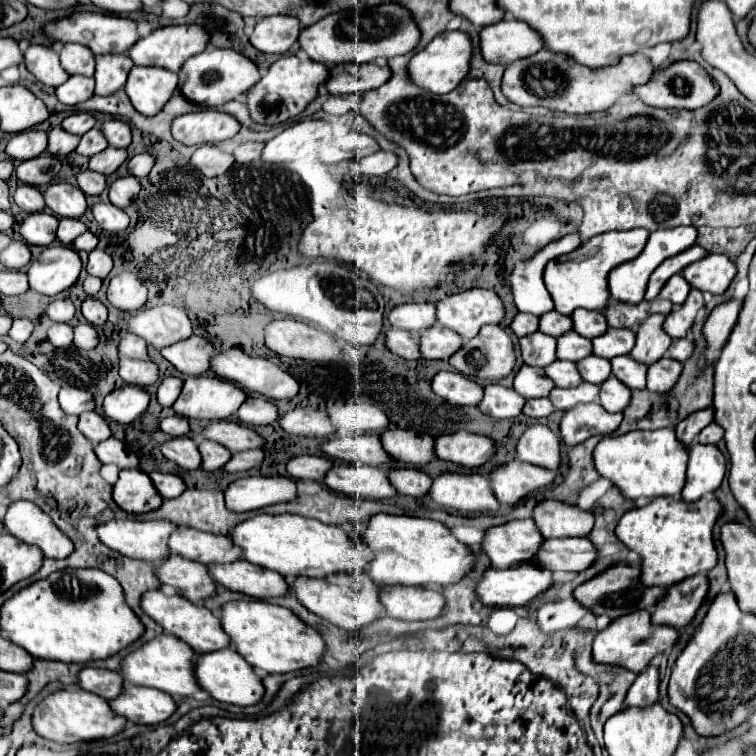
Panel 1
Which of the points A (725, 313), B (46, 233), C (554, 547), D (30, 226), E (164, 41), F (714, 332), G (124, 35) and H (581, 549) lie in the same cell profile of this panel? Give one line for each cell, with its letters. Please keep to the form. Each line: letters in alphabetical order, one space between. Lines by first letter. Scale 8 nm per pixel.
A F
B D
C H
E
G

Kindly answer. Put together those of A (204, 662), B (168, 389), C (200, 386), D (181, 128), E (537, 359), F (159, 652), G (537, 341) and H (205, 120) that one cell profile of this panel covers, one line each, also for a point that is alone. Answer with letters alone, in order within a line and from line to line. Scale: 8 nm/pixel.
A
B
C
D H
E G
F

